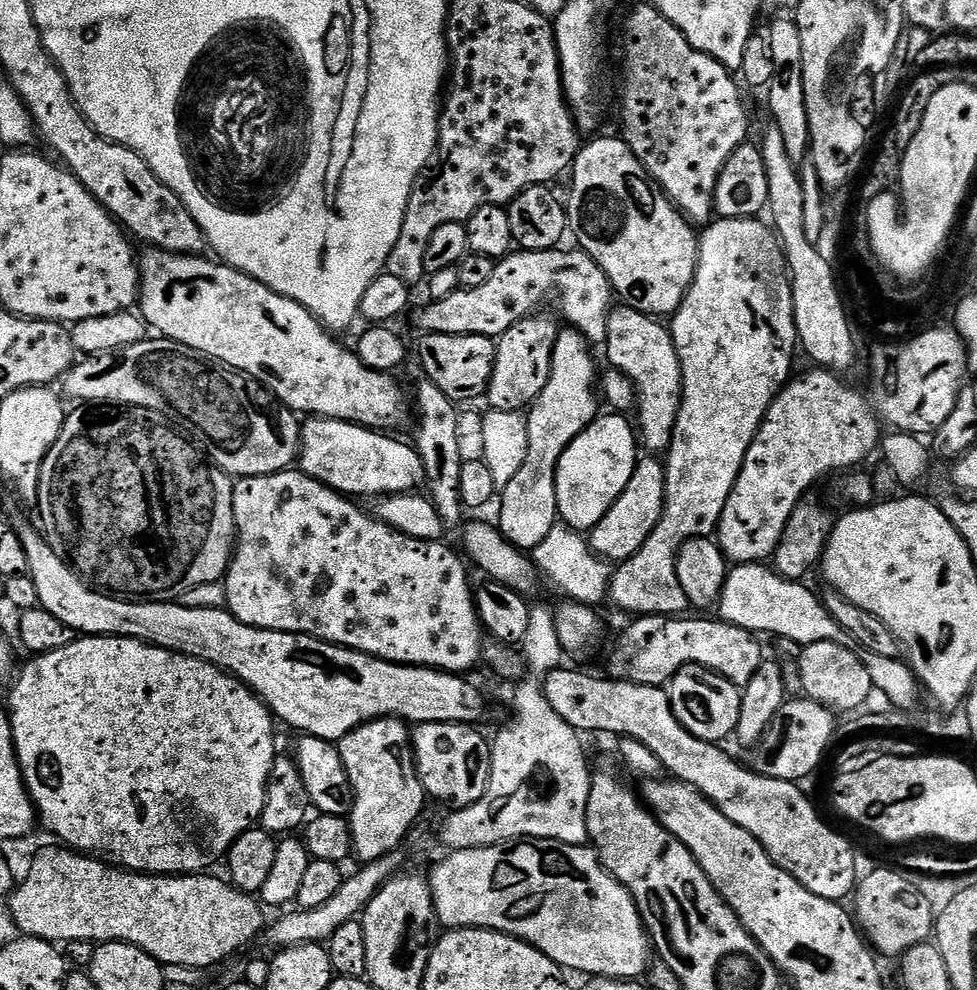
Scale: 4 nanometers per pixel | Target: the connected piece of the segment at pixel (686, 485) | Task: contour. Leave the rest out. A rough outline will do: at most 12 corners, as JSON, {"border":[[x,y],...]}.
{"border":[[716,218],[670,320],[664,513],[611,603],[679,617],[798,356],[784,249]]}

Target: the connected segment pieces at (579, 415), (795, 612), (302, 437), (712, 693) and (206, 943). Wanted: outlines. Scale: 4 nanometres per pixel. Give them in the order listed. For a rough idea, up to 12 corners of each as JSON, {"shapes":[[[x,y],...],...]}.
{"shapes":[[[571,326],[527,413],[526,460],[498,527],[535,550],[556,528],[559,460],[598,416],[589,341]],[[729,575],[719,619],[797,646],[858,646],[799,580]],[[308,418],[298,468],[349,498],[415,493],[411,443]],[[700,664],[666,691],[678,722],[724,742],[738,726],[741,689]],[[44,848],[10,897],[23,935],[117,940],[210,970],[266,927],[212,874]]]}

